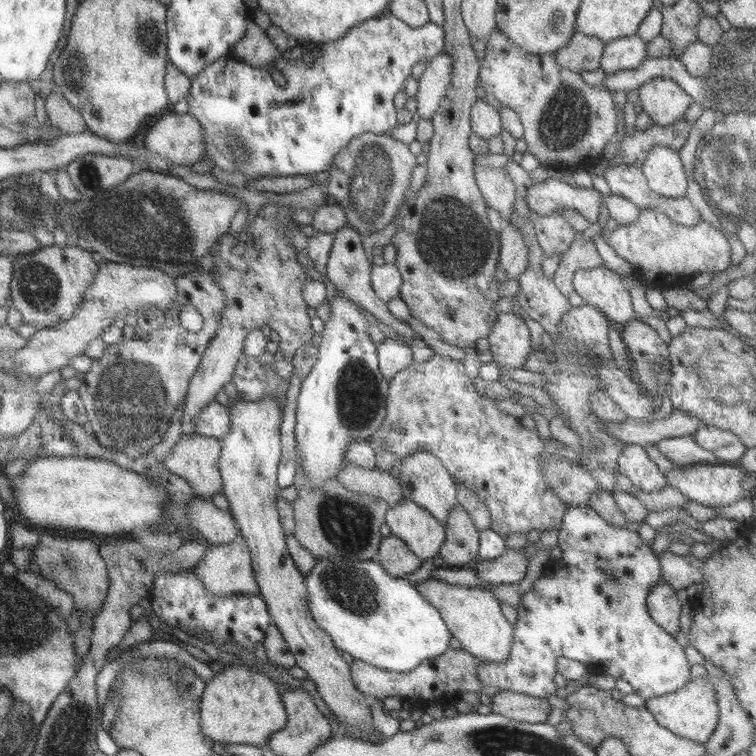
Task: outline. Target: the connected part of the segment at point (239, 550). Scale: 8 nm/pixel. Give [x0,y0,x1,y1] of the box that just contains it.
[192,536,260,596]

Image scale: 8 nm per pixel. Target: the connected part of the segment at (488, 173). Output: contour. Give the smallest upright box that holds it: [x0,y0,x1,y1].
[477,166,516,224]

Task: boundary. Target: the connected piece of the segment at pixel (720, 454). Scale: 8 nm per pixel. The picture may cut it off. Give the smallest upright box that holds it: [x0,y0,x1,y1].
[693,425,747,463]

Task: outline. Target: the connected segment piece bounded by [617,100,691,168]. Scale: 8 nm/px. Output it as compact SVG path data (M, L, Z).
M628 100L624 106L624 124L631 134L626 134L617 154L624 156L624 163L638 168L642 167L652 147L665 146L679 151L691 131L685 118L669 127L658 126L647 113L636 112L634 103Z

